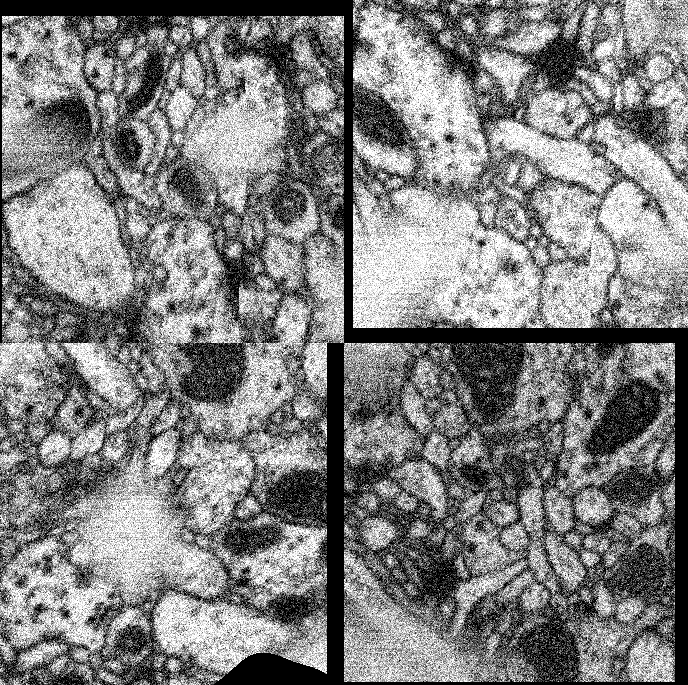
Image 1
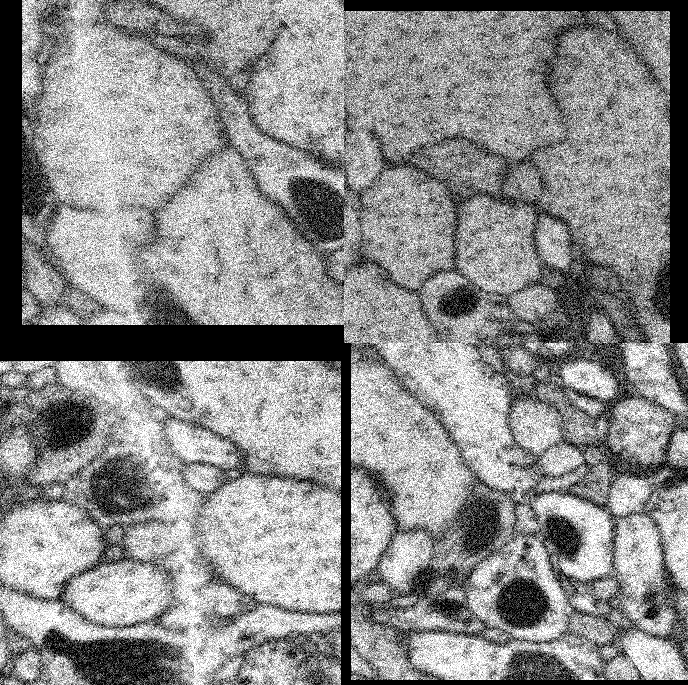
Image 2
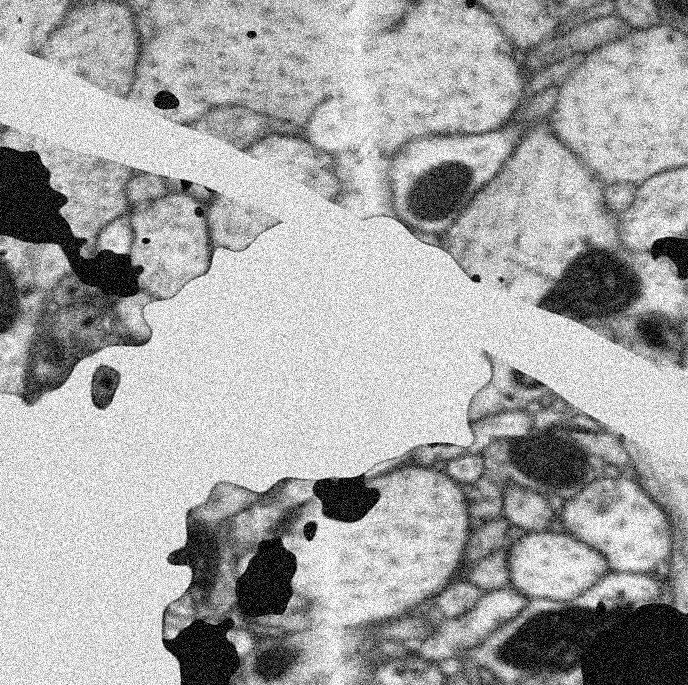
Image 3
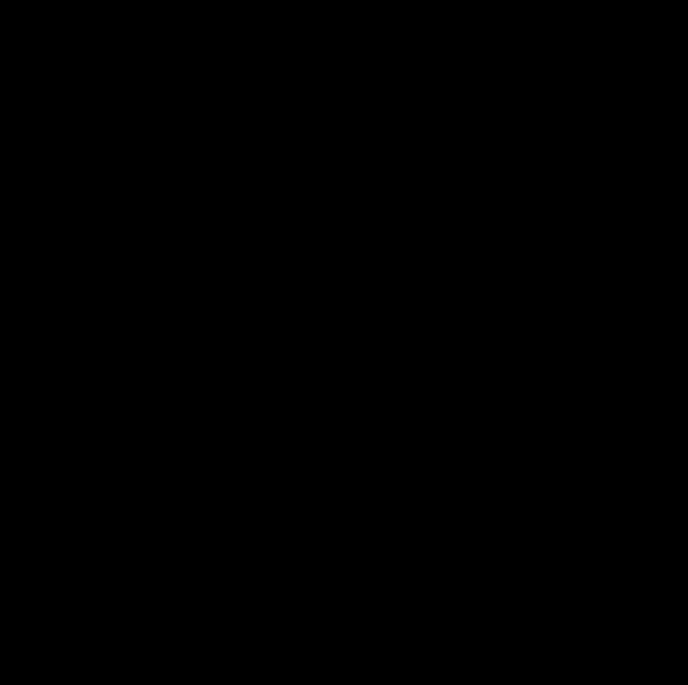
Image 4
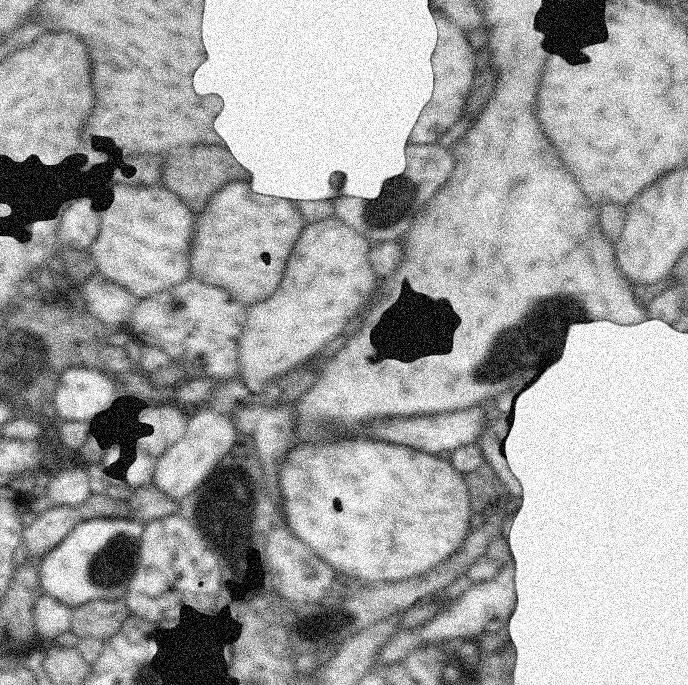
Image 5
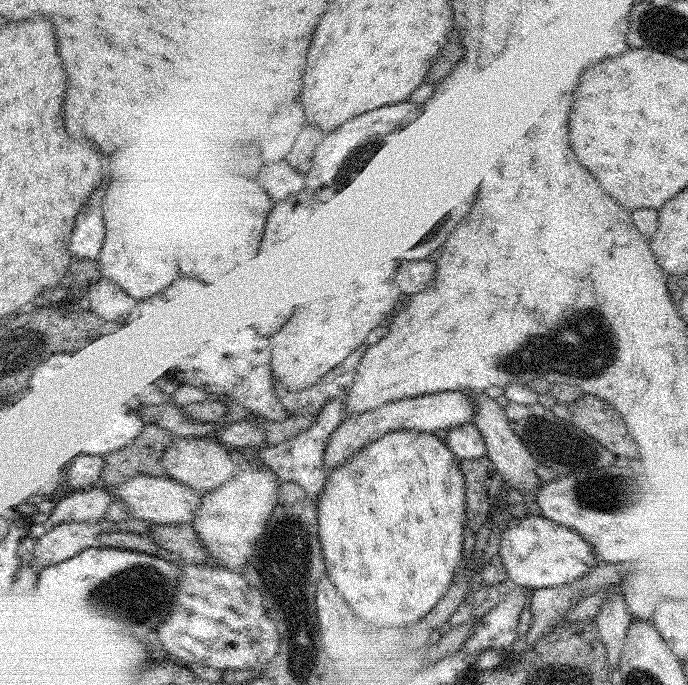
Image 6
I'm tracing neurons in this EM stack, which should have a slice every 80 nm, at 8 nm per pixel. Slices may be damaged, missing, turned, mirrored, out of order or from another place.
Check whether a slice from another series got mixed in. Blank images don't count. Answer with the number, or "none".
1

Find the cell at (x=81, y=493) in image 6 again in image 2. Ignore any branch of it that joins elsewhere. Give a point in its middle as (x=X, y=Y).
(x=629, y=495)

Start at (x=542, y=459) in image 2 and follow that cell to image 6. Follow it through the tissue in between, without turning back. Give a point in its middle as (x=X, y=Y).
(x=157, y=500)

